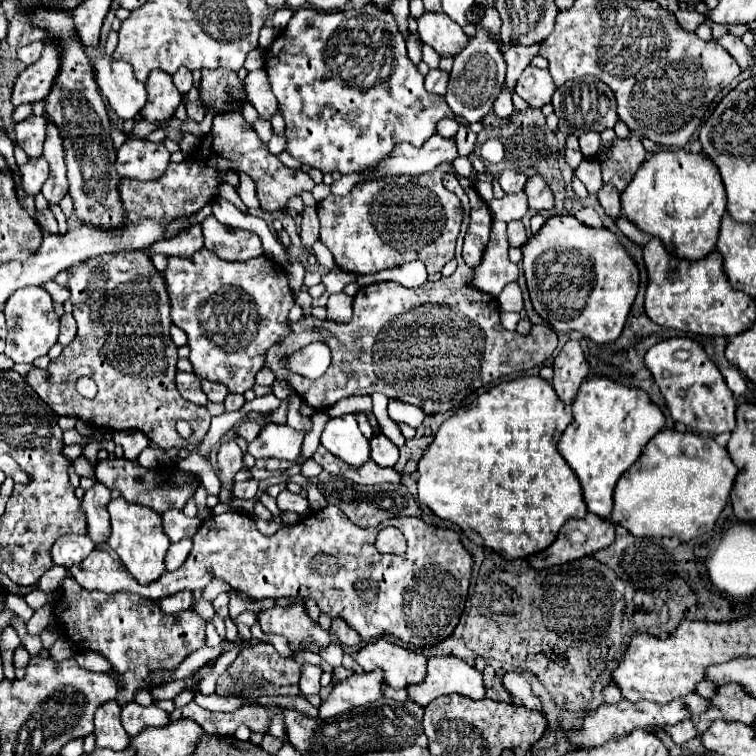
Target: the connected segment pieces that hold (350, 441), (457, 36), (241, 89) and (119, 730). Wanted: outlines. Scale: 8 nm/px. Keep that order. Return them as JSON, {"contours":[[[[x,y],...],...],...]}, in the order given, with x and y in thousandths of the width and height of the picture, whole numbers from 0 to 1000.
{"contours":[[[[467,548],[438,553],[425,574],[425,587],[462,616],[480,616],[491,606],[488,582],[478,574]]],[[[562,16],[552,24],[554,48],[560,58],[573,61],[583,74],[586,71],[607,71],[618,58],[618,45],[610,40],[604,29],[599,29],[589,16]]],[[[269,93],[266,119],[263,119],[266,138],[274,143],[287,143],[284,148],[319,148],[327,132],[324,108],[313,101],[311,93]]],[[[142,929],[126,942],[126,976],[131,989],[165,992],[173,984],[171,971],[160,960],[160,937],[155,929]]]]}

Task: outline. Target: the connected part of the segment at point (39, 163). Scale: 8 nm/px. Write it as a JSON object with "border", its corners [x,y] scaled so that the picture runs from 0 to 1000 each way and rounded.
{"border":[[[57,206],[52,209],[38,209],[36,217],[25,220],[28,225],[28,235],[30,235],[30,249],[38,259],[46,259],[54,254],[54,246],[57,241],[62,238],[62,230],[65,230],[65,220],[62,220],[62,212]]]}

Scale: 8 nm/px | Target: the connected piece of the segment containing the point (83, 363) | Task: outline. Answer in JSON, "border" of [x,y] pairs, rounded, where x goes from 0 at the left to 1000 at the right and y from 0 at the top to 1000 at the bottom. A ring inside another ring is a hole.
{"border":[[[181,331],[168,336],[136,336],[118,349],[99,349],[91,354],[91,376],[94,402],[97,402],[97,421],[102,423],[102,444],[99,450],[83,460],[81,471],[65,481],[62,489],[44,487],[33,503],[36,508],[73,542],[75,550],[97,550],[104,556],[118,558],[126,569],[189,569],[197,582],[213,593],[242,593],[253,585],[269,582],[276,569],[279,548],[271,537],[261,537],[239,526],[231,513],[231,495],[234,495],[234,458],[224,444],[226,418],[224,418],[224,392],[218,381],[218,368],[202,354],[197,341],[189,341]],[[104,497],[118,497],[126,503],[131,519],[123,529],[112,529],[102,521],[99,505]],[[261,545],[269,558],[253,561],[255,574],[250,579],[239,579],[231,561],[237,556],[253,558],[253,548]]]}

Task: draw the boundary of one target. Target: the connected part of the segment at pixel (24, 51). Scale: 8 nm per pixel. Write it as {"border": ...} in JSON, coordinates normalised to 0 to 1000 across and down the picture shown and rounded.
{"border":[[[41,56],[41,58],[30,61],[30,63],[25,63],[22,74],[25,74],[25,79],[30,85],[38,87],[38,85],[44,85],[54,74],[54,66],[57,66],[57,56]]]}

